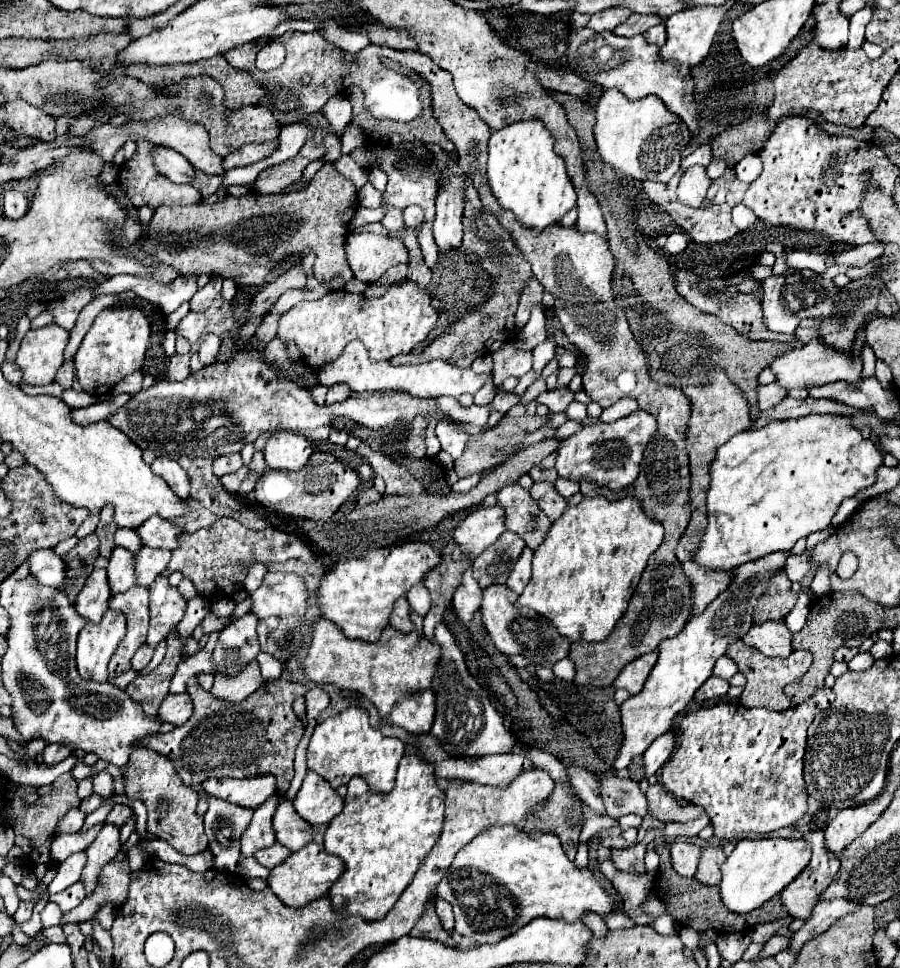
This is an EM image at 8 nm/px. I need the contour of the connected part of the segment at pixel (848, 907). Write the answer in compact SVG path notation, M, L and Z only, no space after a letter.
M834 899L834 901L820 901L814 909L810 919L804 921L802 929L798 929L792 937L790 937L790 945L786 951L800 951L802 945L806 941L810 941L814 935L826 931L826 927L830 927L838 917L854 911L854 907L858 907L856 903L850 903L846 899Z

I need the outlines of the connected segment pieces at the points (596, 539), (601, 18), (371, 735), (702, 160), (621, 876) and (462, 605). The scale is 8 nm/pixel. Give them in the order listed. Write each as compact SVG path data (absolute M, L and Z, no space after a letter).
M598 495L586 497L578 505L568 505L562 519L554 521L544 543L534 551L532 579L518 597L518 605L526 605L540 615L546 615L554 621L560 635L566 635L572 641L602 641L612 633L616 621L624 615L648 557L662 543L662 535L662 525L648 517L640 507L640 501L632 497L610 501Z
M614 7L614 9L606 9L606 11L600 11L598 15L592 15L590 21L588 21L588 27L594 29L594 31L612 31L618 23L622 23L624 19L628 19L632 13L622 9L622 7Z
M348 707L340 715L328 717L318 723L307 749L307 767L322 775L334 789L348 785L354 775L360 775L374 793L388 793L394 787L394 775L400 757L404 755L404 743L396 737L384 737L370 727L366 709Z
M700 145L694 153L690 153L688 157L684 157L682 161L680 161L680 169L682 171L686 171L688 167L692 167L692 165L696 165L696 163L700 163L700 165L708 165L712 161L712 153L710 153L710 147L706 147L706 145Z
M618 871L612 879L612 887L616 889L616 893L622 895L624 899L624 911L630 913L632 921L638 925L646 925L652 921L652 917L644 915L640 909L644 899L648 897L648 889L652 885L652 877L650 875L640 875L640 873L628 873L628 871Z
M468 567L464 573L462 573L462 579L460 579L460 585L456 587L454 591L454 611L458 615L458 619L468 625L468 621L472 619L474 611L480 607L480 601L482 601L482 589L480 585L476 583L476 579L472 577L472 569Z

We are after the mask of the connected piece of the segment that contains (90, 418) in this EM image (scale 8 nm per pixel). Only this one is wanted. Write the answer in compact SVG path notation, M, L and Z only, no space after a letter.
M122 393L122 395L114 395L110 401L102 401L90 407L82 407L82 409L72 409L72 419L78 425L92 425L98 421L108 421L120 407L124 407L128 403L130 395Z

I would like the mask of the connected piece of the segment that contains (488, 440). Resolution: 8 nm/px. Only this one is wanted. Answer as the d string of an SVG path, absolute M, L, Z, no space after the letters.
M505 414L500 419L500 423L494 425L492 429L488 429L484 433L478 433L478 435L470 435L470 441L468 441L462 457L454 461L454 471L458 473L458 477L470 477L472 473L496 467L498 463L504 461L504 457L508 453L512 453L524 441L526 433L540 429L544 423L546 423L546 417L540 417L540 415L510 417L510 415Z

